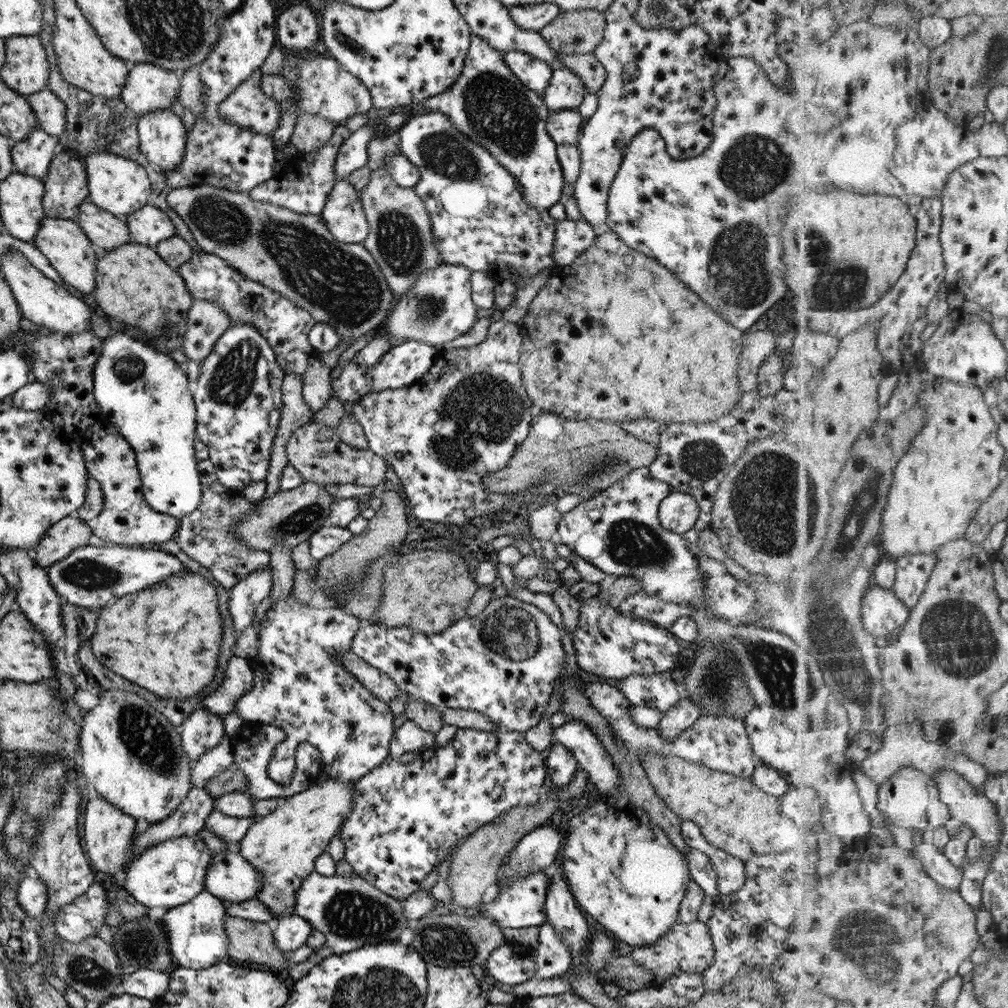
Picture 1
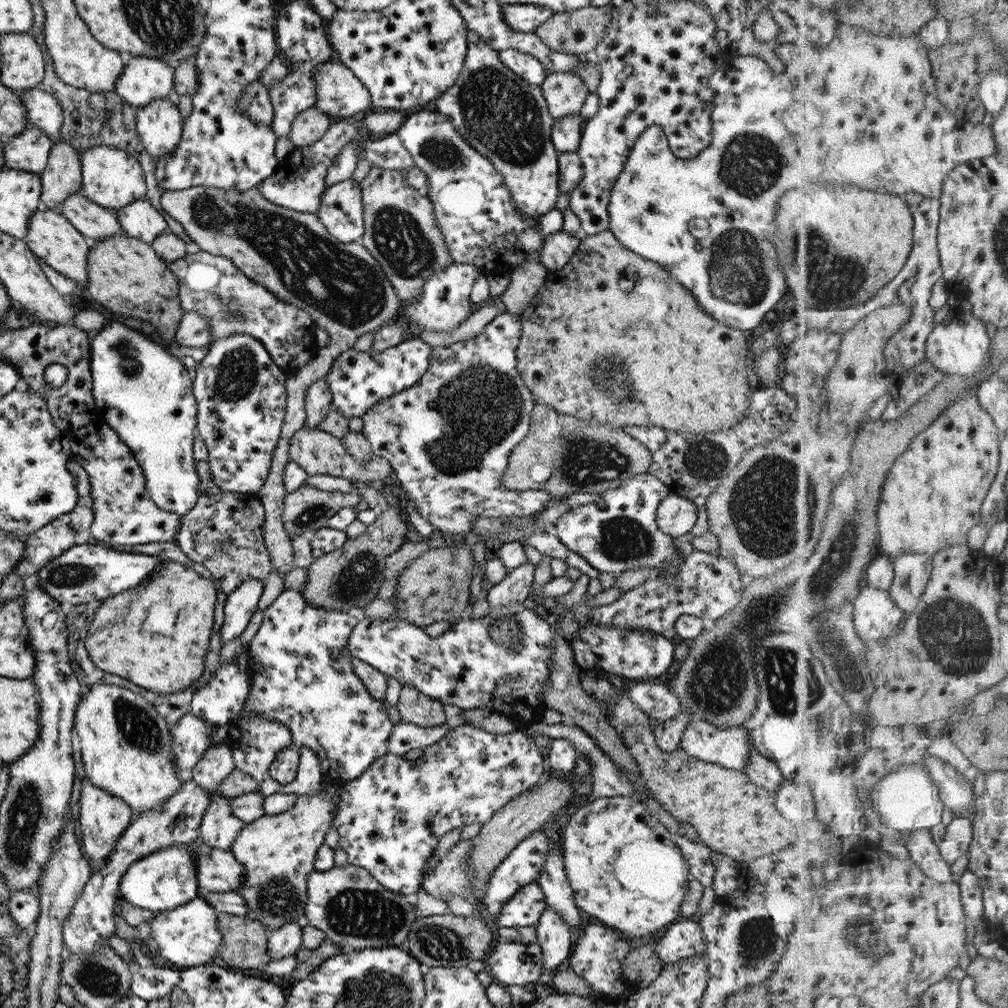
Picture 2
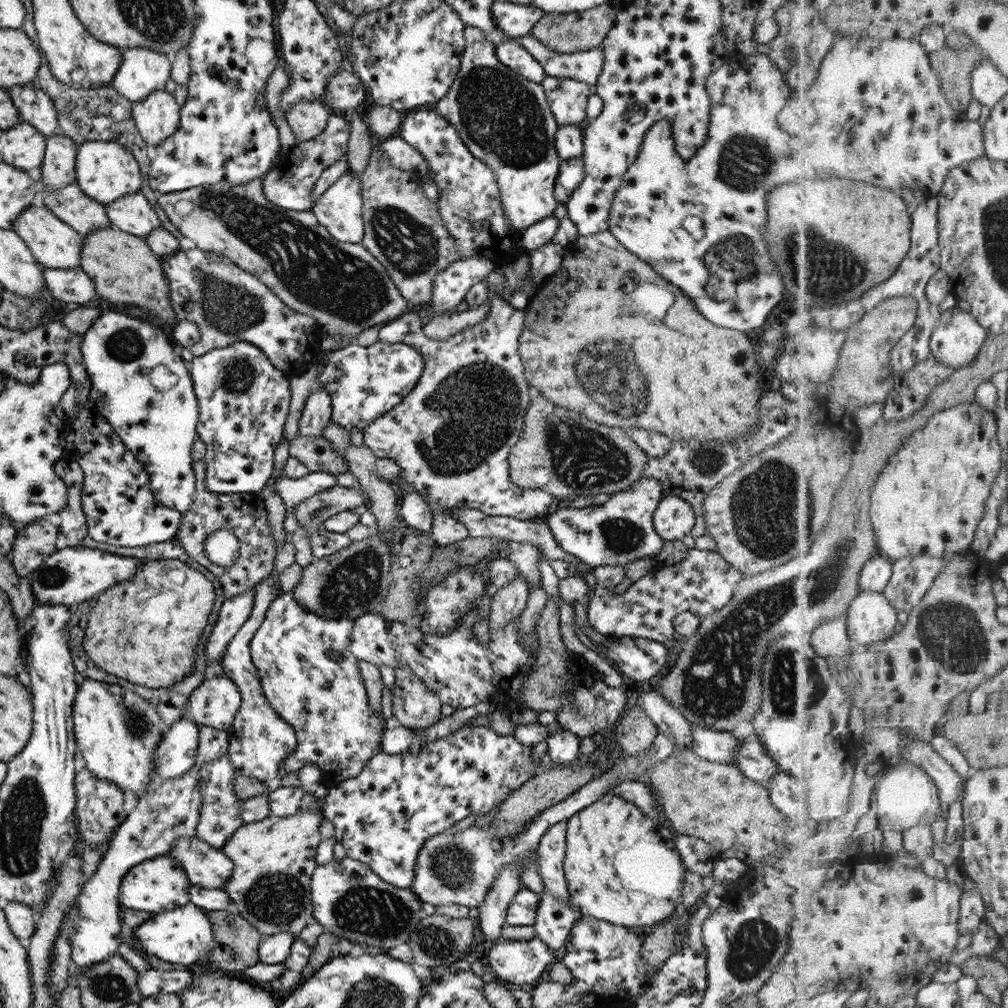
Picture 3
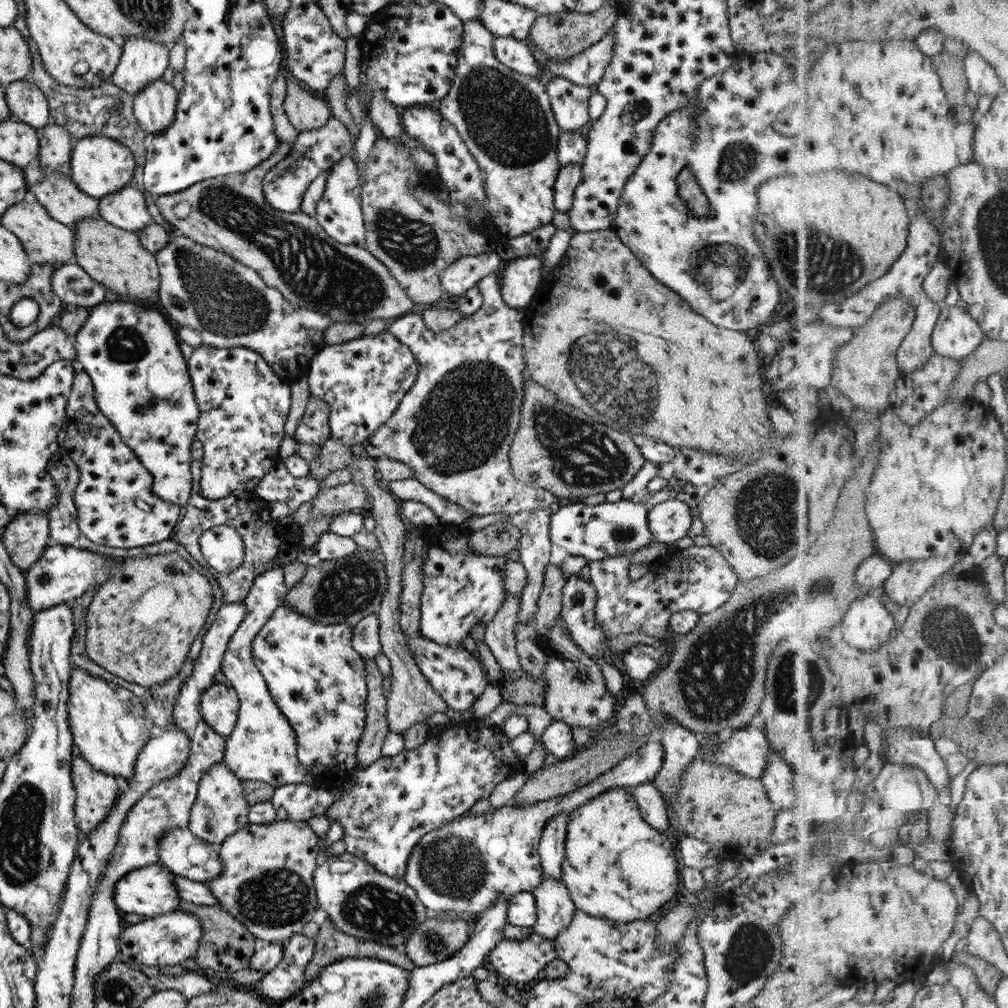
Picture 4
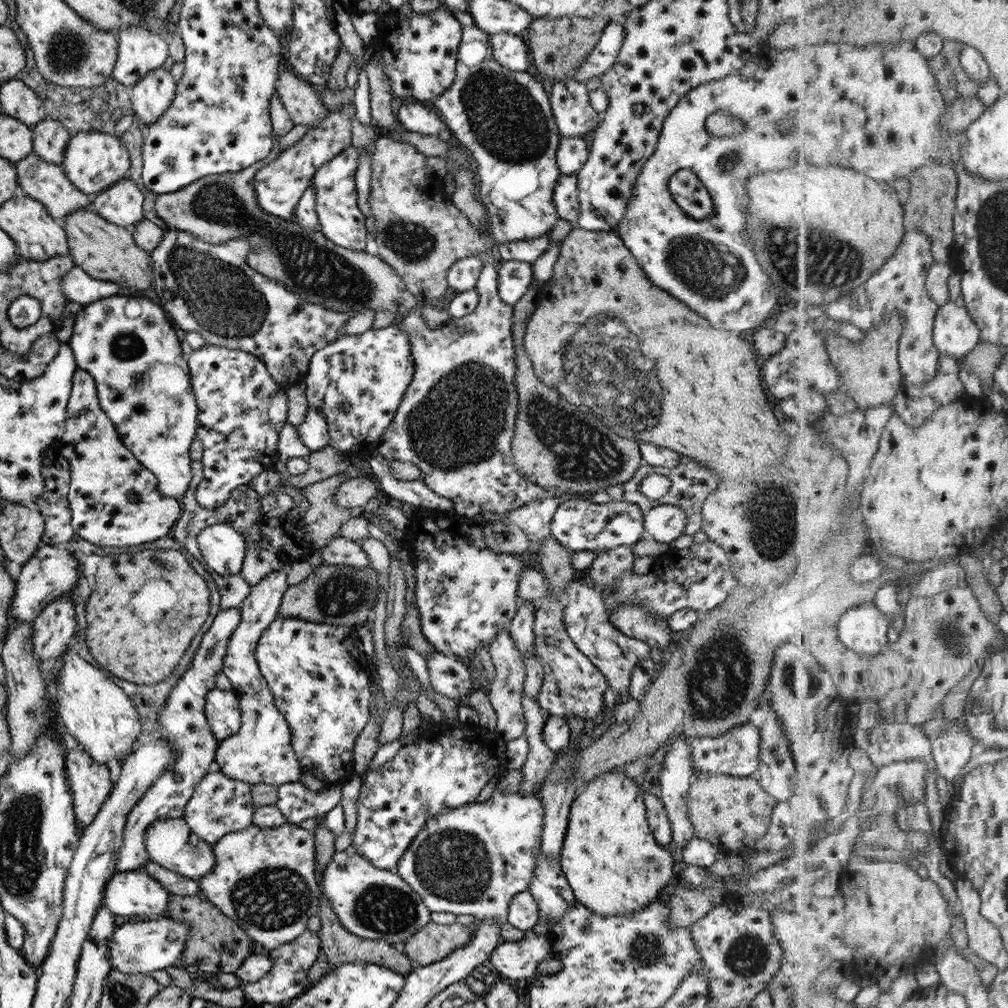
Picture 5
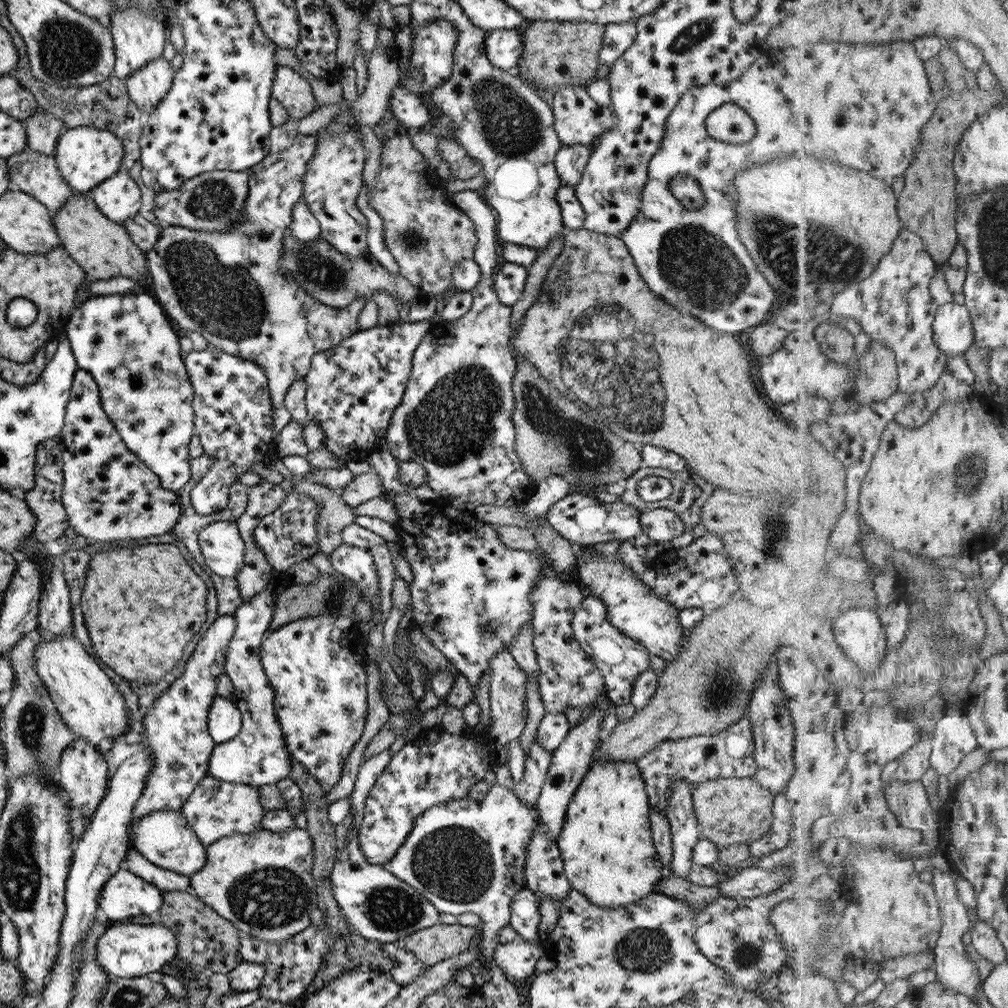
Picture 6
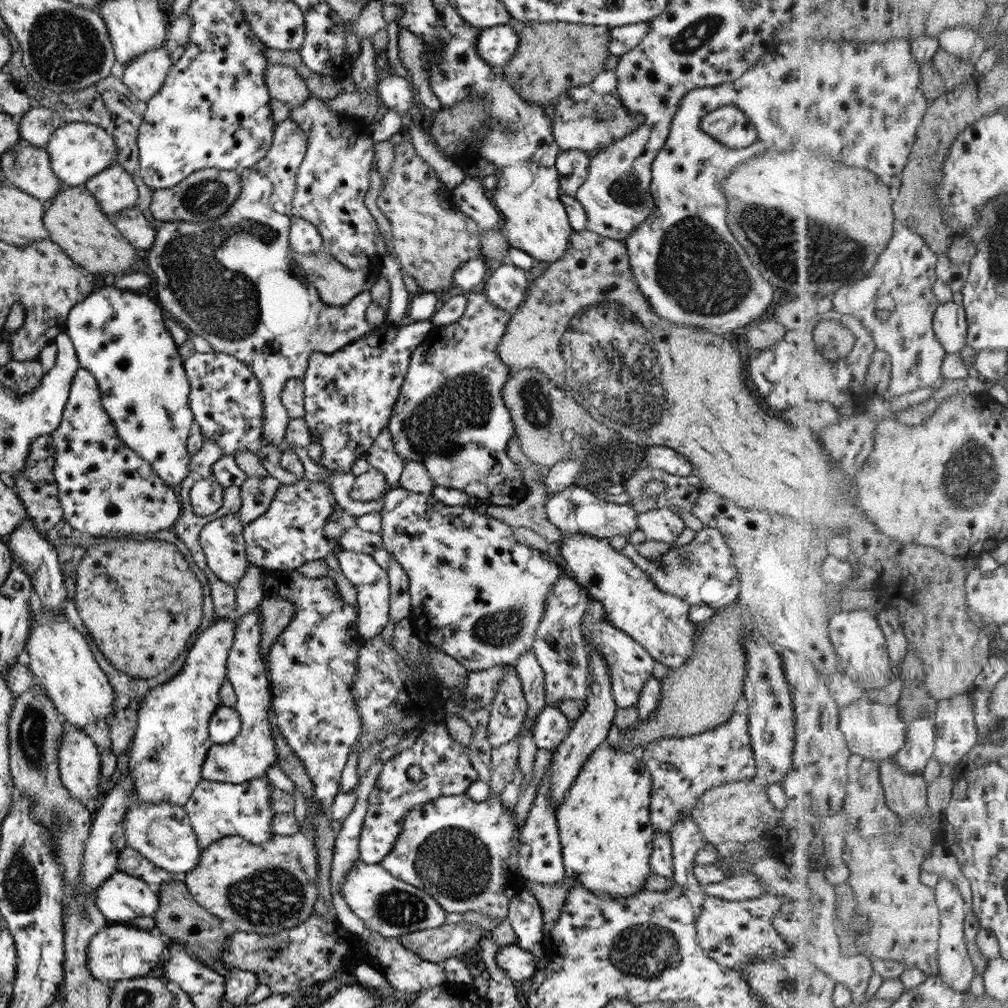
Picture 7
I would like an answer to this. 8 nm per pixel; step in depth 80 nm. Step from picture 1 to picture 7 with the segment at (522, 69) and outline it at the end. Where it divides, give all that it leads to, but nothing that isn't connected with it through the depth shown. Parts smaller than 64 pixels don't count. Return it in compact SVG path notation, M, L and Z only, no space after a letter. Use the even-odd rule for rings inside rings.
M507 25L480 29L477 36L477 56L498 71L503 68L517 48L518 36Z

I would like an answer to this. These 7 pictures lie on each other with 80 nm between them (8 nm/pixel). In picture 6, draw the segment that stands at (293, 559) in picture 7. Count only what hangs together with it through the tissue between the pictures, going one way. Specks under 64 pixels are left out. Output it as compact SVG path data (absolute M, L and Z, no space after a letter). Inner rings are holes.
M294 490L287 492L281 504L277 505L277 510L263 516L253 528L252 544L265 555L274 572L285 573L287 568L291 568L296 562L307 561L311 558L311 554L317 554L318 540L315 539L317 515L319 515L319 507L316 502Z

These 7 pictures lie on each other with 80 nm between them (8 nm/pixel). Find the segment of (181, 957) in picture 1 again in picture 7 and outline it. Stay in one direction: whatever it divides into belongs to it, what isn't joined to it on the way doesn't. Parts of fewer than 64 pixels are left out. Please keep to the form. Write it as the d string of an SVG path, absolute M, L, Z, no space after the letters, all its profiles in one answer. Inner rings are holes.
M129 923L126 924L108 924L104 929L101 929L95 936L89 940L87 944L87 969L93 979L105 978L108 982L115 982L117 980L135 979L138 977L145 977L149 971L153 970L161 960L165 960L167 948L169 948L169 941L163 942L160 936L151 936L150 931L140 930Z

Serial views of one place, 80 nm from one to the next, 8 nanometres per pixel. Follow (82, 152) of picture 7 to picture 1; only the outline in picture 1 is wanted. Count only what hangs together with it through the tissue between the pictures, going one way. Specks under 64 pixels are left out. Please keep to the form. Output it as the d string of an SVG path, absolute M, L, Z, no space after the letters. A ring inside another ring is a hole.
M91 153L83 160L87 179L87 200L121 218L144 206L149 196L149 179L139 163L113 153Z

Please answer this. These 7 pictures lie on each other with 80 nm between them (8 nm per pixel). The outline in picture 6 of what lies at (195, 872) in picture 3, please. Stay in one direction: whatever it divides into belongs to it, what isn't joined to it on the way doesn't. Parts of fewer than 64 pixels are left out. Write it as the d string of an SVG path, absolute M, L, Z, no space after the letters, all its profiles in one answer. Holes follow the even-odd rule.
M161 809L150 812L130 826L128 836L129 834L132 838L132 848L139 852L145 860L159 868L185 876L189 876L203 868L205 846L199 842L180 810L168 811L167 809Z

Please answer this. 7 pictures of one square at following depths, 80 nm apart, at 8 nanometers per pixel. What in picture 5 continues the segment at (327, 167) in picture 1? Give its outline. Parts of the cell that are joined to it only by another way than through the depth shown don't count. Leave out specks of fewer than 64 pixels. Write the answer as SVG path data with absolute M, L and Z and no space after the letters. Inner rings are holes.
M343 105L342 109L341 112L333 111L327 114L297 142L282 148L273 160L256 170L252 187L256 193L257 206L263 212L277 218L292 218L295 205L303 191L310 186L317 167L350 145L351 117L354 117L355 110L353 105Z

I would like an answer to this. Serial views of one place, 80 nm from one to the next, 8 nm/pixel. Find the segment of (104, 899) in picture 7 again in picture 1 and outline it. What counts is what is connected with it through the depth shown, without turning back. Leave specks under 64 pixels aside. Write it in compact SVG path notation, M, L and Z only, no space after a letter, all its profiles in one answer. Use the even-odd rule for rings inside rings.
M206 828L193 836L163 840L143 850L127 864L119 887L148 909L185 904L204 890L204 872L209 863L227 851L226 844Z

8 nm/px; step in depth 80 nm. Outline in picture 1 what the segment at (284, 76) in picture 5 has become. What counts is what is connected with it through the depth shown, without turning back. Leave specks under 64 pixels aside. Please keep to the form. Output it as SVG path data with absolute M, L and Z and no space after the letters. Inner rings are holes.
M301 116L293 125L289 139L301 155L317 150L330 136L335 124L319 116Z

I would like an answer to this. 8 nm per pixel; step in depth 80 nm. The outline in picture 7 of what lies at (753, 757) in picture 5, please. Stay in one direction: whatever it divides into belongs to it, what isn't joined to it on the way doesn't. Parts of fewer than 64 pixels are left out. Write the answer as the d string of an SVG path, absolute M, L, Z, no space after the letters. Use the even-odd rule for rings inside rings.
M733 713L715 728L699 735L657 738L639 750L650 776L649 820L651 830L667 832L680 820L684 812L689 815L692 806L707 788L725 782L751 779L755 775L753 753L748 736L747 717Z

